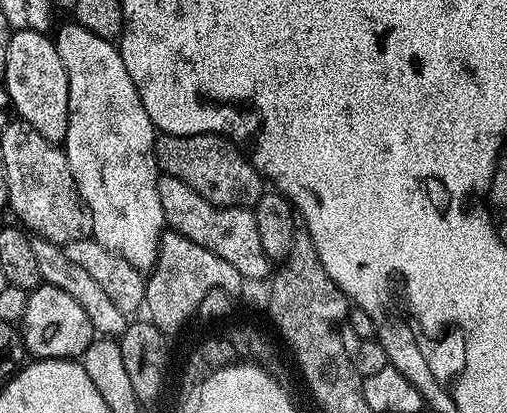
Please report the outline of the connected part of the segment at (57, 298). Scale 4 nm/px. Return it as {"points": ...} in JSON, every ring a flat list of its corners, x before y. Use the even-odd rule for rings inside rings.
{"points":[[40,284,28,293,21,333,26,353,39,360,82,359,83,353,89,348,91,339,96,337,93,324,89,324,89,316,85,316,85,308,81,308,81,304,77,304,77,300,69,296,69,292,46,284]]}

